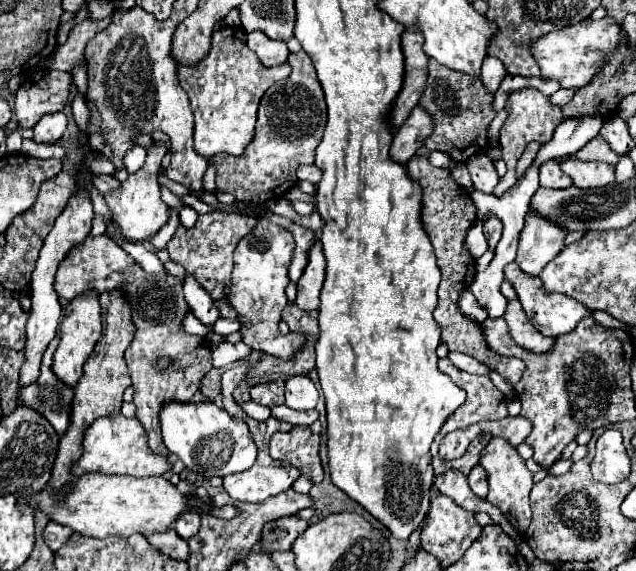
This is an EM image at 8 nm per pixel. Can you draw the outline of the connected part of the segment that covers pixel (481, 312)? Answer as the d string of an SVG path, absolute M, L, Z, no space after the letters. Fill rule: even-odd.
M469 289L463 291L463 295L459 297L459 311L463 311L463 315L467 315L475 323L483 323L487 319L487 311L483 307L479 307L479 303L475 301L475 297Z

